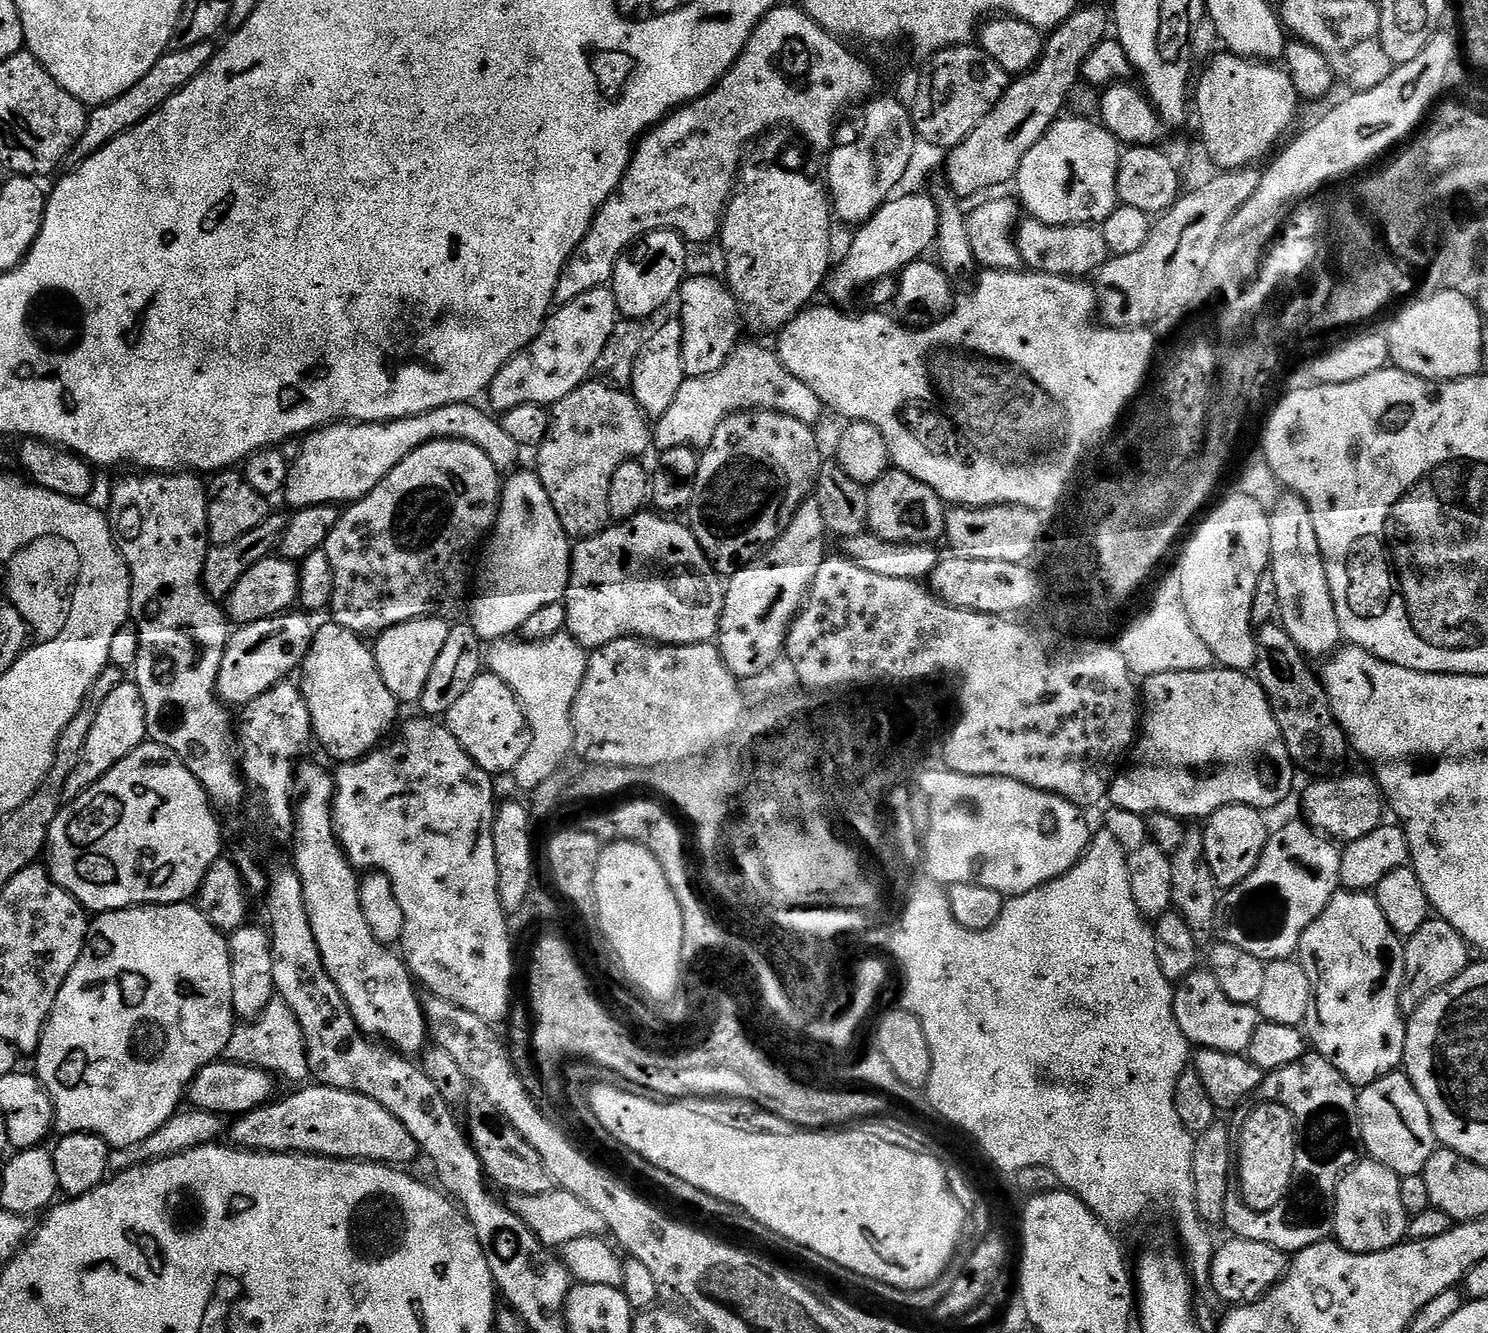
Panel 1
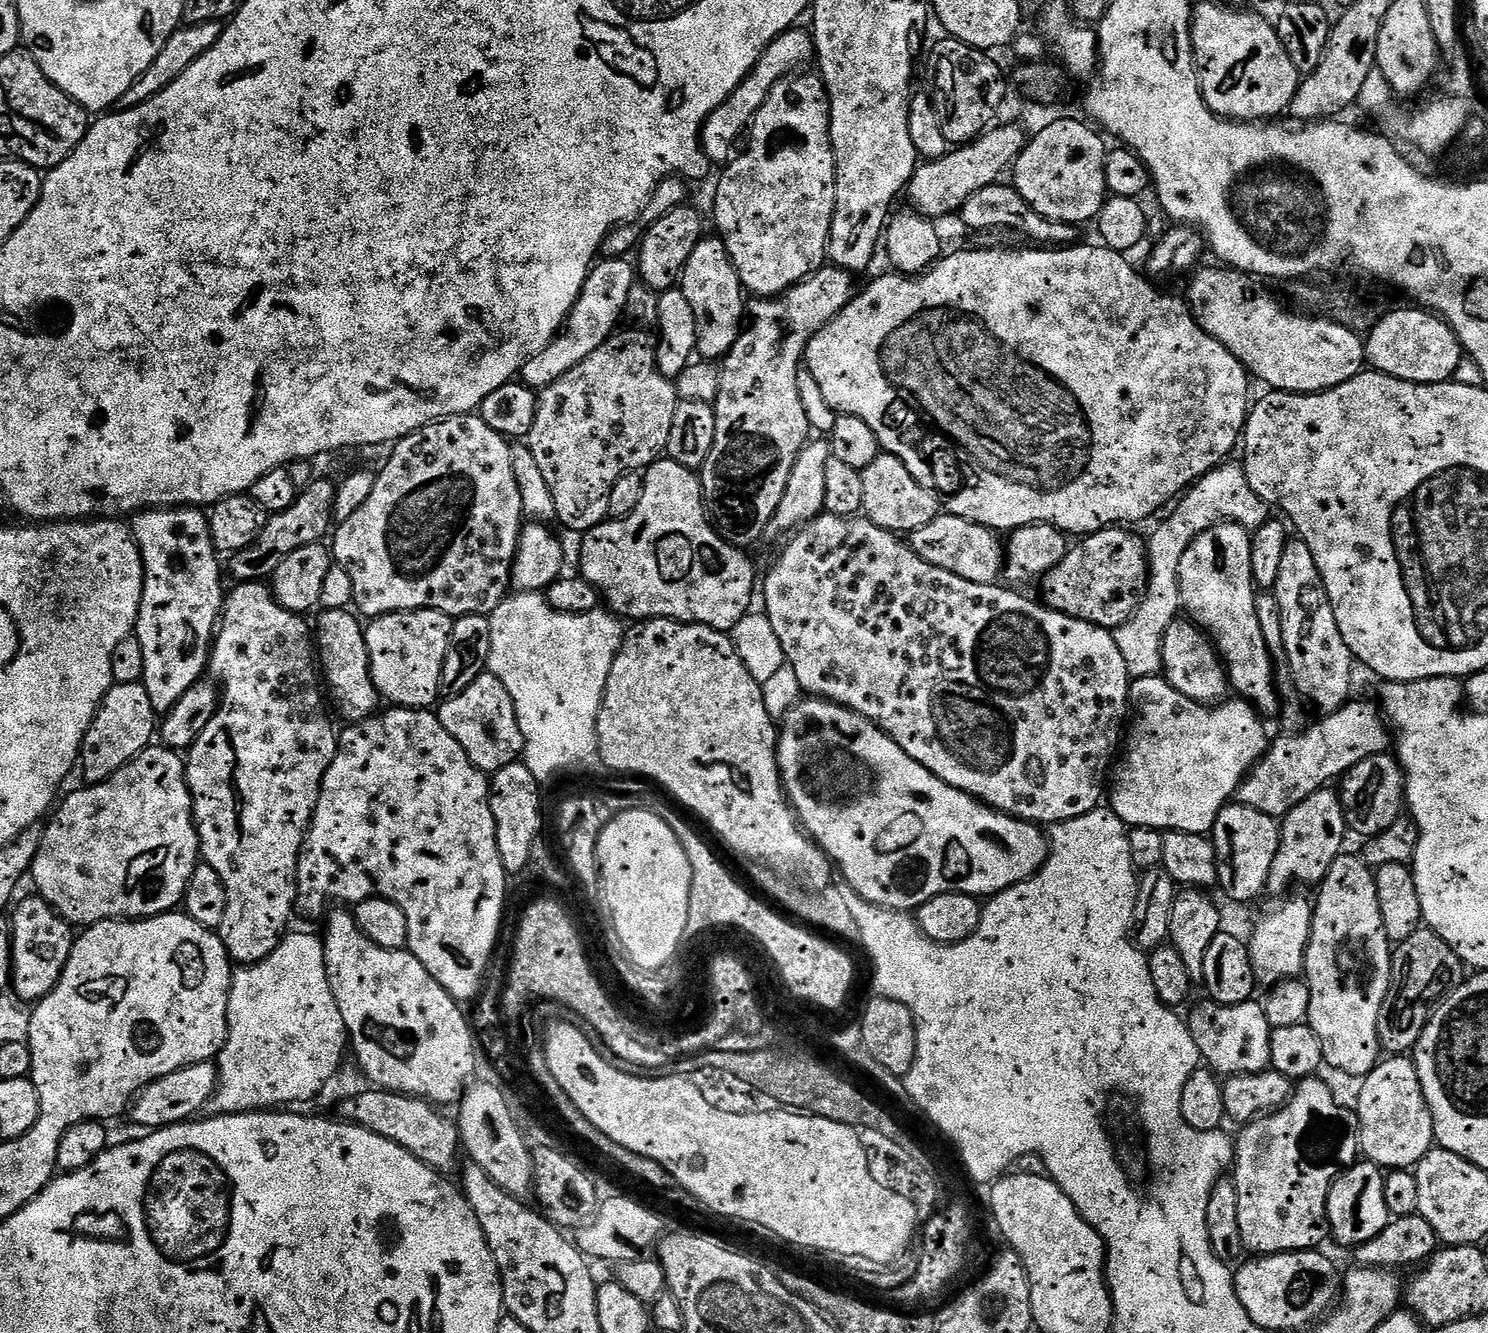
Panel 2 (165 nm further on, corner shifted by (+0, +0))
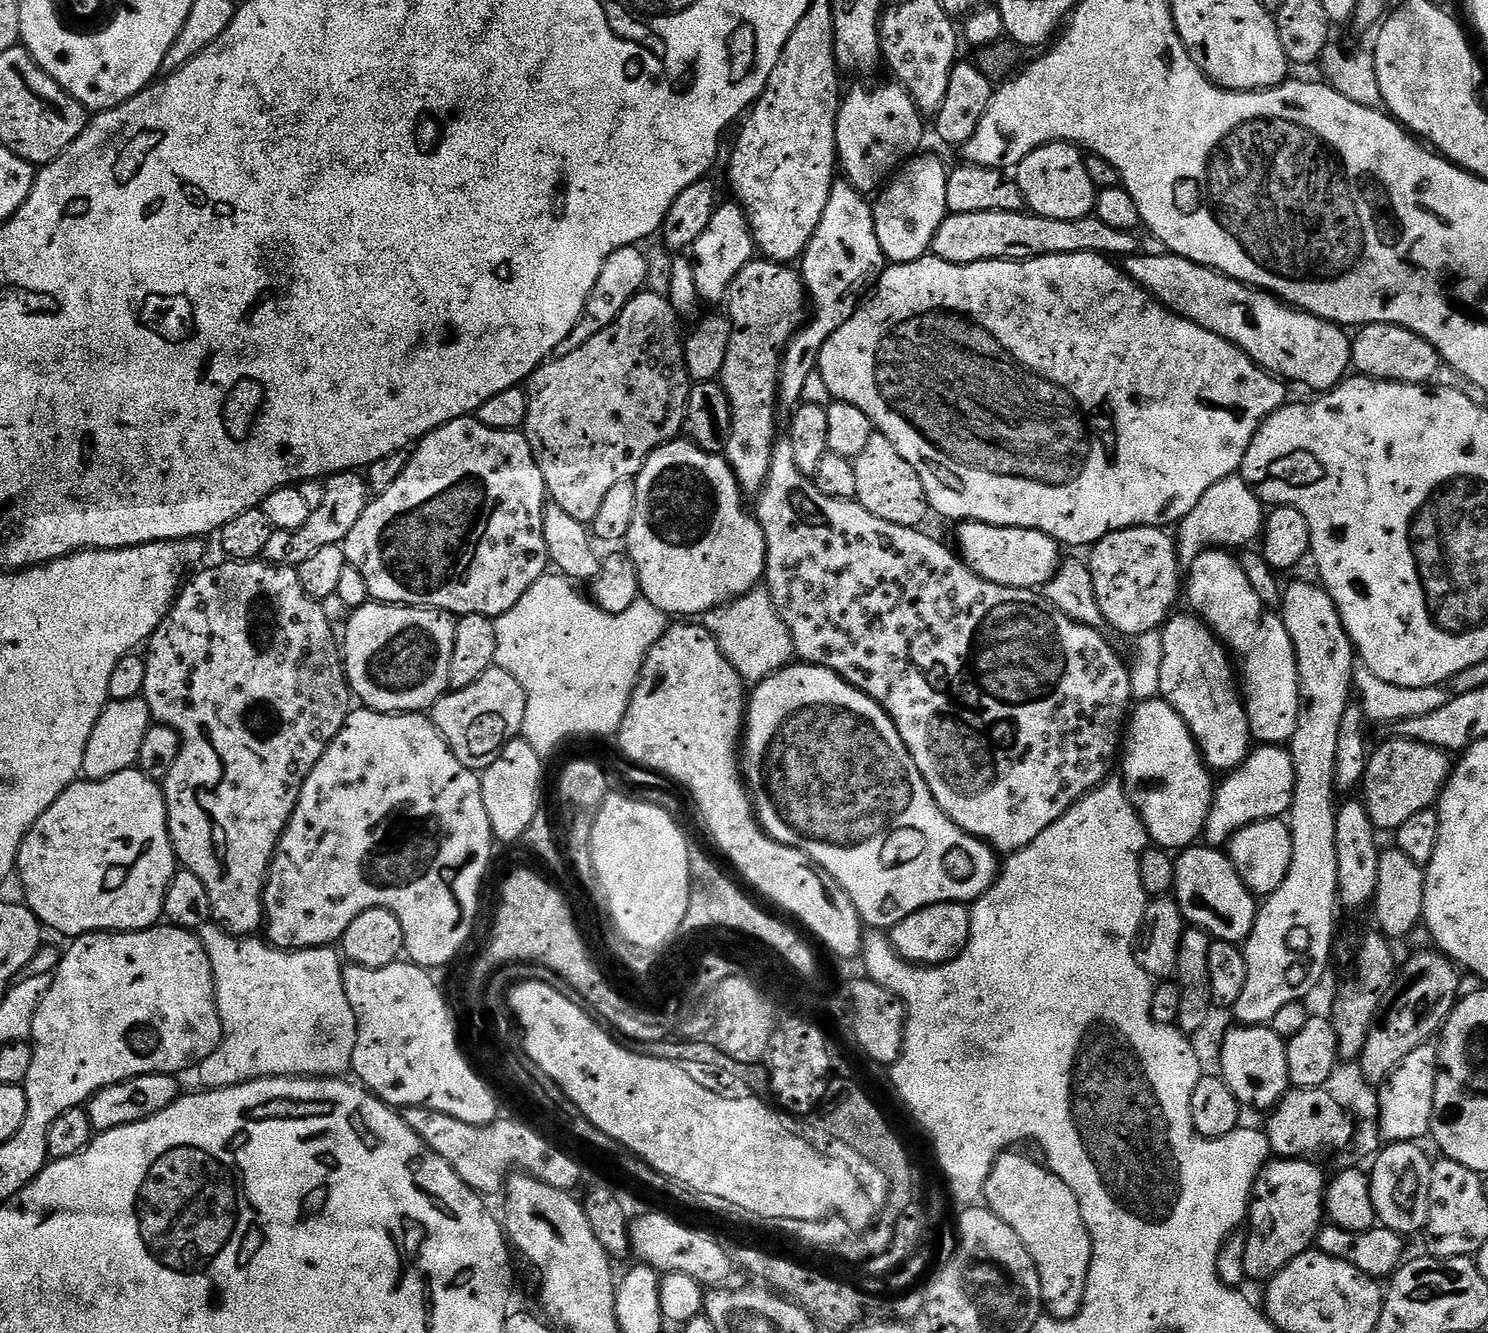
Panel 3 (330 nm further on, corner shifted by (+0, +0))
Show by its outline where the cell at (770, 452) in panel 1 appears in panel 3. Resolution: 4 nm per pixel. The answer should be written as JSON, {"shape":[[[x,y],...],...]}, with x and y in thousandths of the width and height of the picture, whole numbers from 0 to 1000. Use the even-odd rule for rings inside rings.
{"shape":[[[506,194],[493,209],[488,223],[489,236],[492,242],[492,253],[488,263],[487,272],[485,273],[483,287],[487,291],[492,305],[492,322],[488,344],[497,363],[498,370],[510,370],[517,356],[517,344],[521,335],[522,309],[524,299],[524,272],[527,262],[533,252],[540,245],[544,234],[543,217],[540,215],[540,209],[534,200],[523,198],[520,195]]]}

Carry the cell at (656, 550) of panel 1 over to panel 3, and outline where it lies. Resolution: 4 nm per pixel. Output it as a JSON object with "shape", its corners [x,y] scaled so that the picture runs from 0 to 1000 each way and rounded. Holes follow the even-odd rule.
{"shape":[[[455,329],[449,333],[446,333],[442,338],[440,338],[435,342],[435,346],[431,350],[431,353],[427,359],[427,362],[427,379],[426,380],[426,392],[423,395],[423,401],[421,406],[422,418],[426,422],[426,428],[429,428],[429,437],[430,437],[430,446],[432,449],[435,450],[442,458],[448,459],[452,464],[470,464],[474,461],[479,459],[481,456],[485,456],[491,453],[493,450],[506,443],[508,438],[514,434],[513,425],[516,421],[515,416],[515,404],[512,395],[505,383],[500,382],[501,373],[497,368],[497,363],[495,356],[492,355],[491,350],[486,341],[472,338],[462,329]]]}

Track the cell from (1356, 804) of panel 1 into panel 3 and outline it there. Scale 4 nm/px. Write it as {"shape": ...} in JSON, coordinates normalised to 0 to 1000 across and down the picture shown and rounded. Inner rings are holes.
{"shape":[[[935,554],[920,566],[915,589],[915,602],[925,623],[937,623],[950,611],[953,611],[953,608],[963,605],[973,589],[977,575],[976,568],[970,561],[958,560],[950,555]]]}

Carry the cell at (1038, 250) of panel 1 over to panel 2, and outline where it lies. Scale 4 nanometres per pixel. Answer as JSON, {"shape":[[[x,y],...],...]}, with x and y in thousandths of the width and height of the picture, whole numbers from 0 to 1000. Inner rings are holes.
{"shape":[[[675,137],[663,138],[662,141],[657,143],[657,146],[652,146],[652,149],[649,149],[645,156],[644,164],[656,174],[661,174],[663,171],[675,171],[677,174],[683,174],[684,176],[694,180],[696,182],[694,184],[696,185],[720,185],[726,179],[726,172],[724,169],[700,164],[700,161],[696,159],[681,140],[677,139],[677,141]]]}

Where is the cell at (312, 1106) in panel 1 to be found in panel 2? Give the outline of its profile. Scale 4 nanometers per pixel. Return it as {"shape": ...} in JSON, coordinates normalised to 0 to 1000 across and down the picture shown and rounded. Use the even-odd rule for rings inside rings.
{"shape":[[[247,818],[250,819],[242,819],[237,825],[233,826],[229,830],[228,836],[232,841],[243,845],[246,848],[270,860],[270,863],[278,866],[278,869],[281,869],[281,872],[289,875],[296,882],[303,883],[306,872],[308,872],[308,876],[310,870],[309,848],[306,842],[303,839],[300,840],[296,835],[298,833],[294,833],[288,826],[271,822],[269,819]]]}

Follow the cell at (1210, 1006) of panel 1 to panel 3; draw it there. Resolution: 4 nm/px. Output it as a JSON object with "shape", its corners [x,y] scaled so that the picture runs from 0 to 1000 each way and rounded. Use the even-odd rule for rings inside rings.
{"shape":[[[853,770],[830,770],[823,776],[820,783],[819,806],[837,832],[845,831],[847,836],[851,835],[858,830],[867,815],[867,800],[864,800],[866,784]]]}

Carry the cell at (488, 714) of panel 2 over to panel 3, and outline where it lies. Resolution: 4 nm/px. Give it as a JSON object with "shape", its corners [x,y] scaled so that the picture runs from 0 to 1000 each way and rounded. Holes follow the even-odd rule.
{"shape":[[[333,500],[327,503],[321,512],[316,512],[307,519],[299,519],[289,532],[290,544],[297,551],[305,569],[318,578],[329,576],[335,564],[350,551],[352,538],[353,521],[348,515],[348,509]]]}

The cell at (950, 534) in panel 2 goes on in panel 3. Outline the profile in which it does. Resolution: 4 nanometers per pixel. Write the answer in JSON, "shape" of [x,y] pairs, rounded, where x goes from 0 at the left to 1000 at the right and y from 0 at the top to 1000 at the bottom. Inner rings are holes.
{"shape":[[[654,390],[643,392],[642,396],[643,408],[642,410],[644,412],[645,419],[654,431],[663,437],[668,437],[677,441],[699,443],[706,437],[712,426],[713,409],[702,399],[681,395],[668,395]]]}

